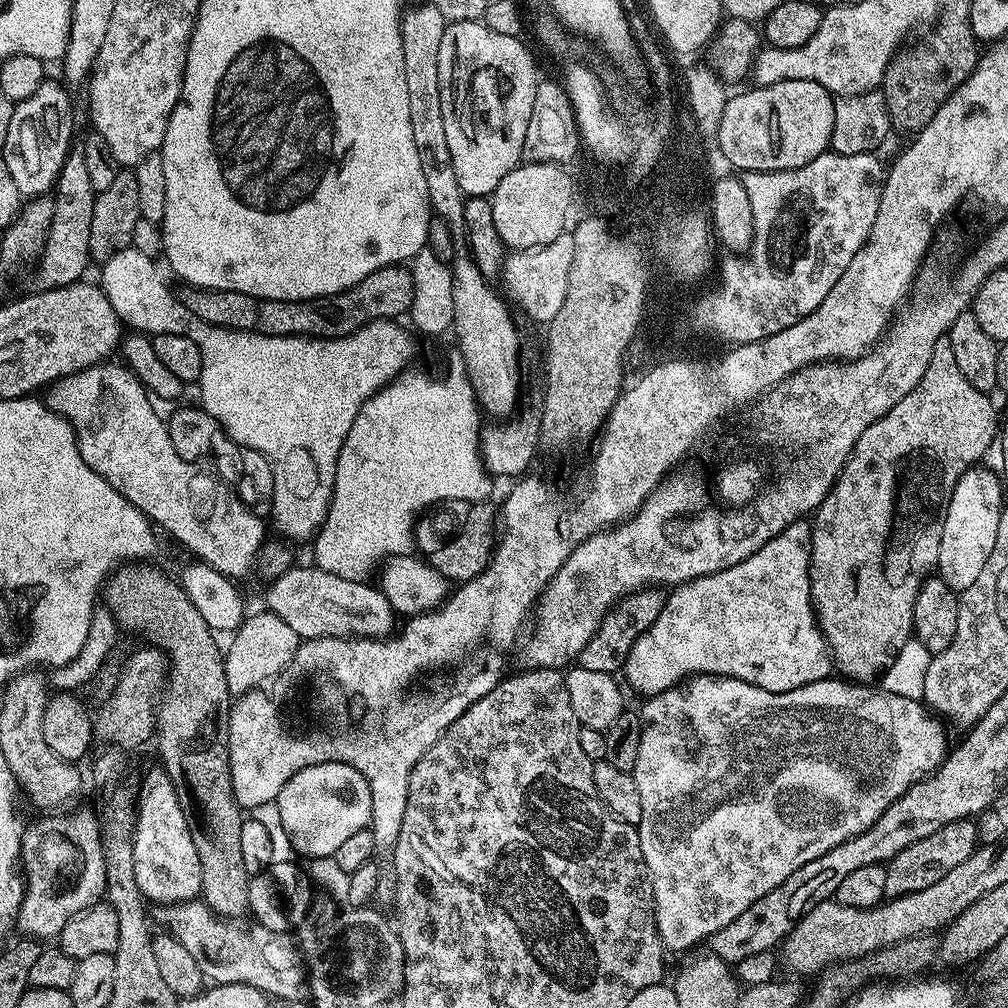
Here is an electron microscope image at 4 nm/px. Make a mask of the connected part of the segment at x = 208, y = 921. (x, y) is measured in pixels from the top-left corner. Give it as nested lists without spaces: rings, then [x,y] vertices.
[[[203,899],[187,900],[185,904],[158,904],[151,909],[150,920],[153,925],[161,924],[163,931],[186,946],[186,951],[198,962],[205,981],[213,985],[245,984],[262,990],[270,998],[292,1002],[292,992],[304,988],[304,968],[308,968],[308,956],[300,949],[300,940],[292,937],[291,931],[275,932],[255,922],[241,923],[238,920],[226,920],[217,916],[214,909],[205,904]]]

